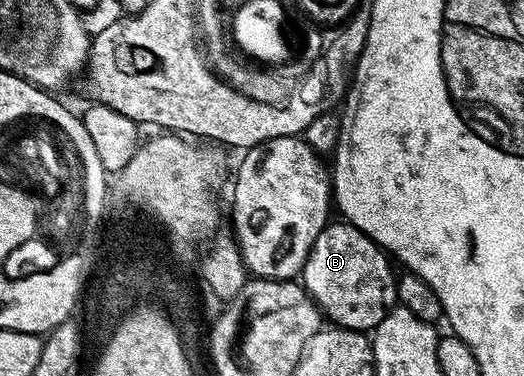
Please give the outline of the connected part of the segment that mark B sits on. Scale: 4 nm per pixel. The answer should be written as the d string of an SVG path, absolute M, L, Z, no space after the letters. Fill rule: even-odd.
M337 219L315 239L299 281L334 326L372 331L397 305L397 277L389 264L390 258L380 245L355 226Z

